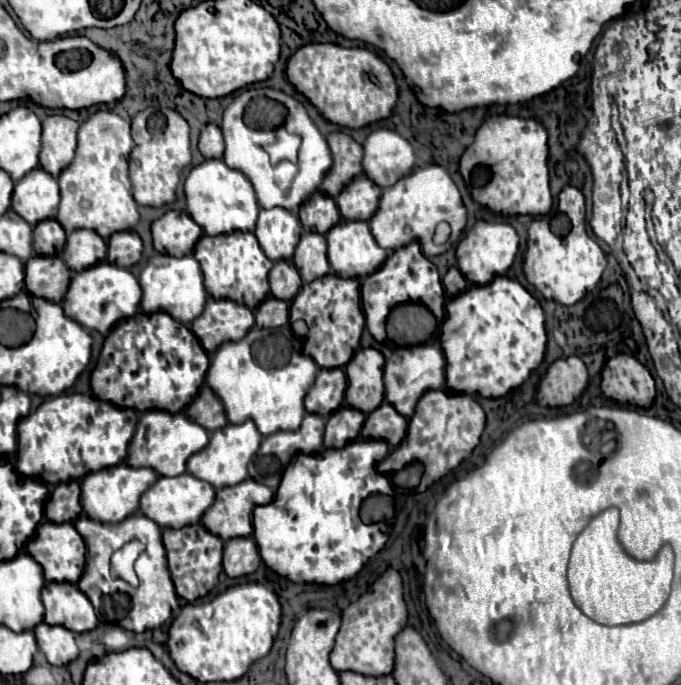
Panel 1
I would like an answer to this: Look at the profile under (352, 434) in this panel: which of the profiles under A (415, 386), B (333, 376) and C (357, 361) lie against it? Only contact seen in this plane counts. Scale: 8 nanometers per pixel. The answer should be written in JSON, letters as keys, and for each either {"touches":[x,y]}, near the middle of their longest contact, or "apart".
{"A":"apart","B":{"touches":[335,411]},"C":{"touches":[355,408]}}

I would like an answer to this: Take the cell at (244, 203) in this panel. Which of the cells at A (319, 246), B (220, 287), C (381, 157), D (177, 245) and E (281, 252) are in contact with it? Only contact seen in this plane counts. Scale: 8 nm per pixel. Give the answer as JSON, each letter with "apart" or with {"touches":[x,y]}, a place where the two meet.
{"A":"apart","B":{"touches":[228,232]},"C":"apart","D":{"touches":[195,221]},"E":{"touches":[257,219]}}

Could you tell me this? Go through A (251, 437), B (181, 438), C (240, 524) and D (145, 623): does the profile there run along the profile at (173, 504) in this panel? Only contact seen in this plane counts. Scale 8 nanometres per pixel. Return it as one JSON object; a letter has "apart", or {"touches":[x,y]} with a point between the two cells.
{"A":{"touches":[201,479]},"B":{"touches":[172,476]},"C":{"touches":[208,506]},"D":{"touches":[151,519]}}

